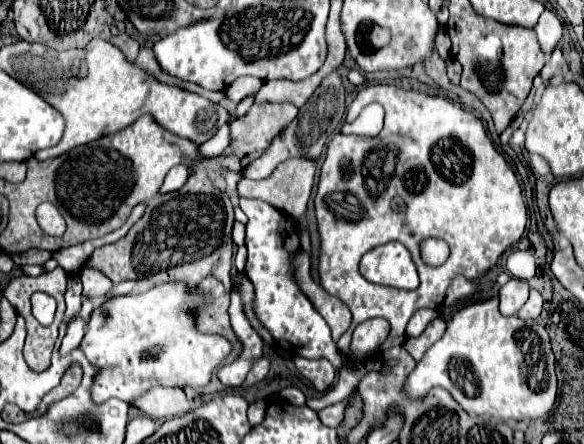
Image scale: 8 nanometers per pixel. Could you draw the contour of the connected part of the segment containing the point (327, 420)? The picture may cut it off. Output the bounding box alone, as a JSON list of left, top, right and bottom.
[319,391,356,428]

